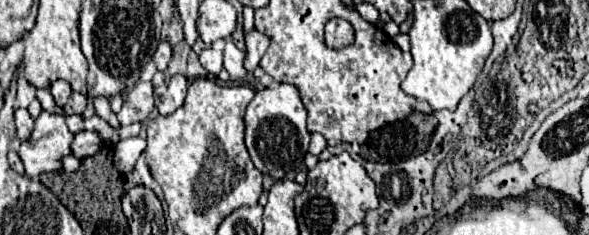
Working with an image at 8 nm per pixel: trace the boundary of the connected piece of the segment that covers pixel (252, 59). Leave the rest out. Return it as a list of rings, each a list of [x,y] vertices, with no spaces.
[[[253,28],[253,30],[247,32],[245,42],[247,42],[245,68],[247,68],[249,72],[253,72],[253,70],[259,66],[259,60],[261,60],[261,56],[265,54],[265,50],[267,50],[267,46],[269,46],[269,38]]]

